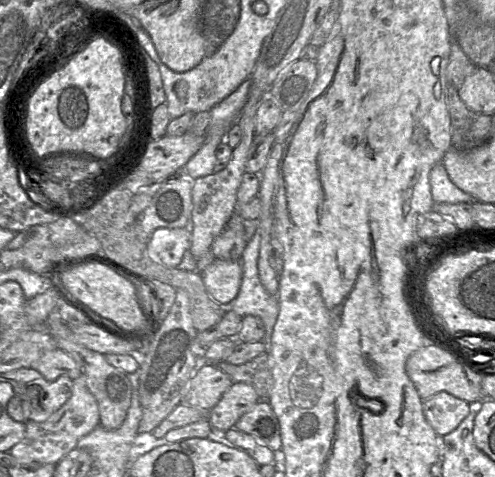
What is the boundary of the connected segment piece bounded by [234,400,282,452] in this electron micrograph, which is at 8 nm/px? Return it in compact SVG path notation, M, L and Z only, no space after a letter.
M260 400L249 412L243 414L234 428L250 434L273 452L282 450L280 424L266 400Z

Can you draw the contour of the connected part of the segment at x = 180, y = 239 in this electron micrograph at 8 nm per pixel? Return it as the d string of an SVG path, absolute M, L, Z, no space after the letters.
M158 228L148 238L148 252L152 259L157 259L161 264L176 268L182 260L184 253L190 249L191 235L189 228Z

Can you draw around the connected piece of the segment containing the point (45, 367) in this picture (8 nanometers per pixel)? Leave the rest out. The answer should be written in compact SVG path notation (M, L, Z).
M60 348L44 352L30 368L37 370L48 381L54 381L62 375L74 380L82 375L76 361Z

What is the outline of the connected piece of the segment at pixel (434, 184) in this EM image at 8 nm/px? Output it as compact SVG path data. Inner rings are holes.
M443 162L436 163L430 173L429 181L434 203L468 203L477 201L472 195L459 189L449 178Z

